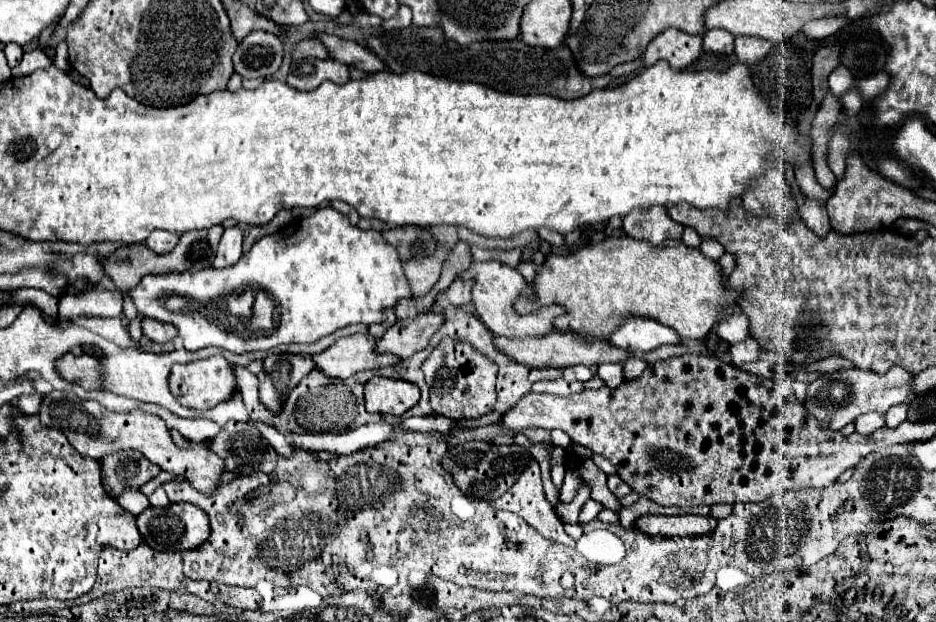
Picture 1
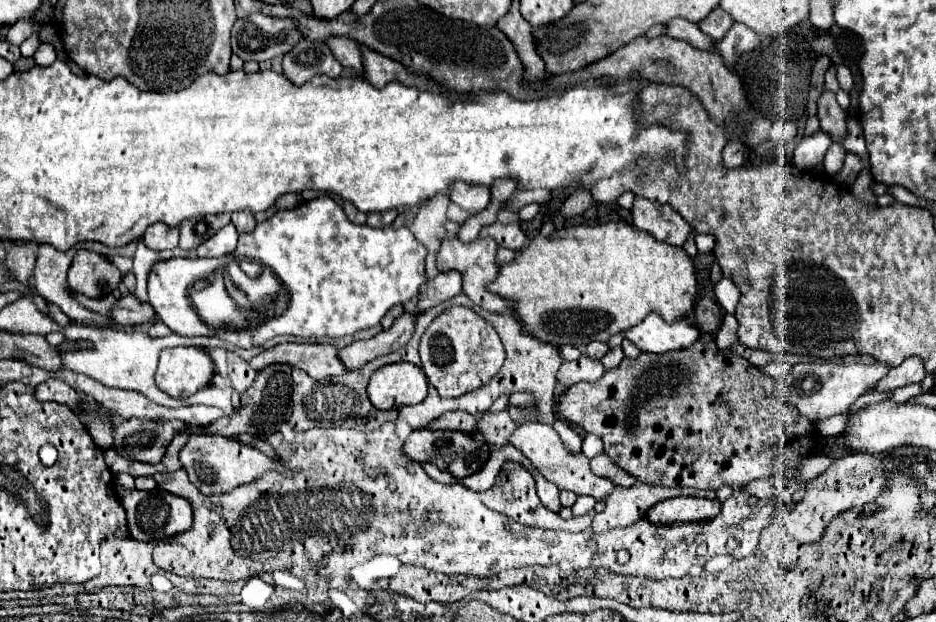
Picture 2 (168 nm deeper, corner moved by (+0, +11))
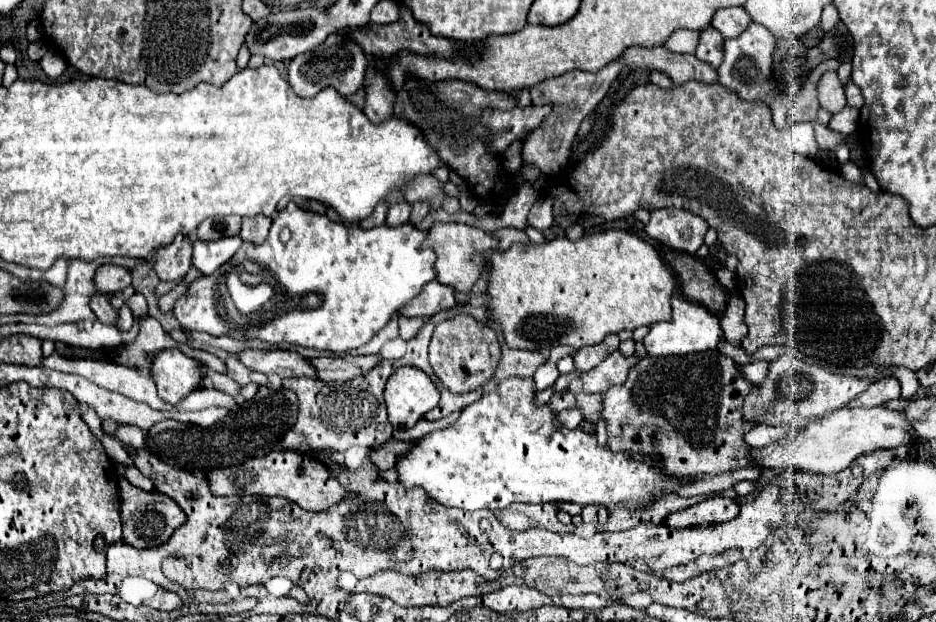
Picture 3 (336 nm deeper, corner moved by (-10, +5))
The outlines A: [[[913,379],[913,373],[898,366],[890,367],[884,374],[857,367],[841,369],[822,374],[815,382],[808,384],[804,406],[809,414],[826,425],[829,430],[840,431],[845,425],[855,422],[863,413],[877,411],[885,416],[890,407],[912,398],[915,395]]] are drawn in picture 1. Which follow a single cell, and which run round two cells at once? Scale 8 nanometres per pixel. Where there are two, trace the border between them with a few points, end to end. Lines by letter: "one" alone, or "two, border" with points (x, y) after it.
A: one

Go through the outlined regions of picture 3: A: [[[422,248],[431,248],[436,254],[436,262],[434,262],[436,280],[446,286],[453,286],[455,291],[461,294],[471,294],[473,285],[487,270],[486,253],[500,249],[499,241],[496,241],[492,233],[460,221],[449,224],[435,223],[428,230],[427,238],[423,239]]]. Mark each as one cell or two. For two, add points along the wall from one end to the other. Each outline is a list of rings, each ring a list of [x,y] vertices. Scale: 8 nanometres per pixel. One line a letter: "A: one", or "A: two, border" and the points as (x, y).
A: one

